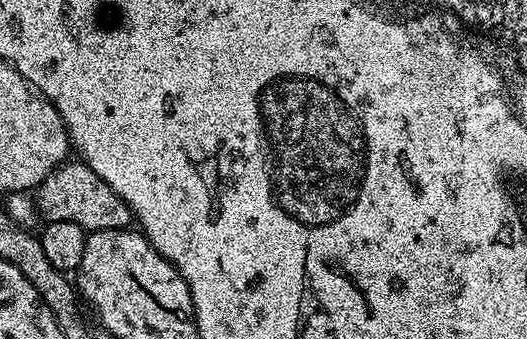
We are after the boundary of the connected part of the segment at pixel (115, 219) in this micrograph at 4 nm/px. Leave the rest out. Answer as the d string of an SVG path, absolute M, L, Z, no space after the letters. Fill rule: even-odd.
M64 162L52 169L39 183L38 188L34 189L33 203L36 213L47 222L77 222L77 226L81 226L88 234L97 230L131 228L133 217L123 199L104 180L97 178L97 174L93 174L87 164L71 163Z

